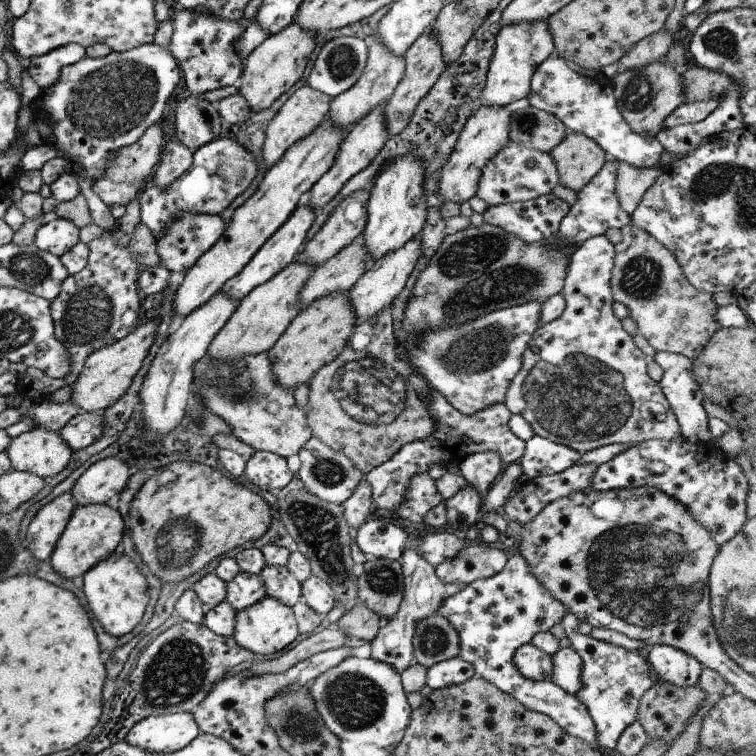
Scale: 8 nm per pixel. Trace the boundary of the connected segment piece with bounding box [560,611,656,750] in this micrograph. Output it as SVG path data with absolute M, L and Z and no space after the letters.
M565 611L560 626L570 642L570 647L581 661L580 688L573 696L587 709L594 724L598 746L605 750L614 749L621 732L636 720L641 695L651 688L656 678L646 663L644 654L629 652L624 648L589 638L588 635L579 633L577 624L577 618L571 612Z

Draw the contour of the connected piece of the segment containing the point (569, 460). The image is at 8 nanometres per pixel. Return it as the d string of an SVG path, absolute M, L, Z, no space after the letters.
M533 435L524 442L524 452L518 460L524 479L553 475L579 462L580 454L561 443Z

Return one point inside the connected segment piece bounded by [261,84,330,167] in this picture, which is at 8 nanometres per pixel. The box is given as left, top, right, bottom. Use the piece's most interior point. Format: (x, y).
(305, 108)

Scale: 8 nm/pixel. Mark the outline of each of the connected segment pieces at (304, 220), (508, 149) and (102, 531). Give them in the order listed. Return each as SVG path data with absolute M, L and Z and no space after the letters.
M307 204L301 205L285 220L283 224L261 245L261 248L253 254L253 258L237 273L224 282L222 285L222 292L225 296L229 296L231 300L241 300L259 284L263 284L269 278L273 278L277 272L292 261L295 260L296 255L301 251L302 245L305 243L304 238L307 234L307 229L311 226L314 216L313 208L309 208Z
M509 141L505 148L497 152L497 156L489 159L489 164L485 164L485 168L481 168L476 195L489 207L533 200L537 196L549 194L557 184L559 174L549 153L525 148L521 144Z
M106 504L76 506L48 558L53 572L57 572L57 576L61 578L83 576L93 564L105 560L105 557L114 552L121 541L124 527L124 520L117 508L109 508Z

